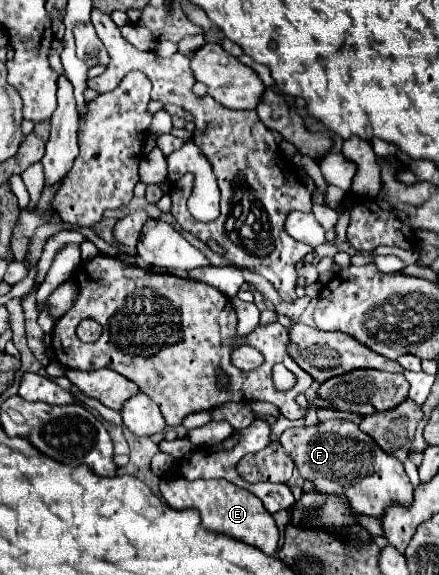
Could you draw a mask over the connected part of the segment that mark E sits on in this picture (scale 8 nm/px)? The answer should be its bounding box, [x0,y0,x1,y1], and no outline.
[159,476,279,556]

